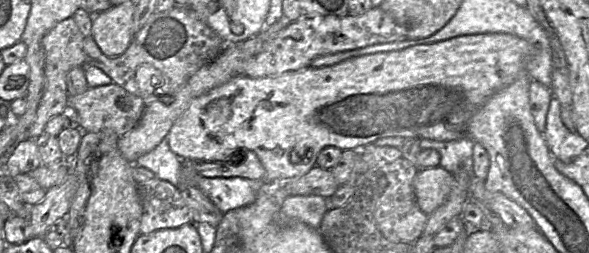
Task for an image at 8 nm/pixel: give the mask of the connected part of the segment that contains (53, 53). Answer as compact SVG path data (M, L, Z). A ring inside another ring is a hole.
M68 17L48 31L41 39L41 45L45 53L44 63L44 87L40 98L34 122L29 127L29 138L36 139L42 133L47 122L54 116L62 114L68 104L66 75L74 67L84 67L86 56L83 51L83 35L73 17Z

